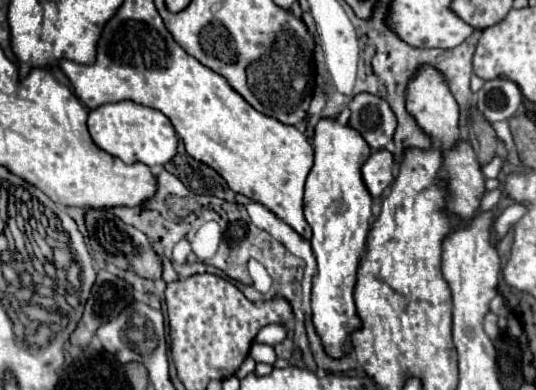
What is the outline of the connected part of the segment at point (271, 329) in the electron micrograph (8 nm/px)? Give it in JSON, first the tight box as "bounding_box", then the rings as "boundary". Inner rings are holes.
{"bounding_box":[255,324,285,346],"boundary":[[[269,324],[265,328],[261,328],[261,332],[255,336],[255,342],[259,344],[267,344],[267,346],[277,346],[279,342],[285,340],[285,326],[283,324]]]}

